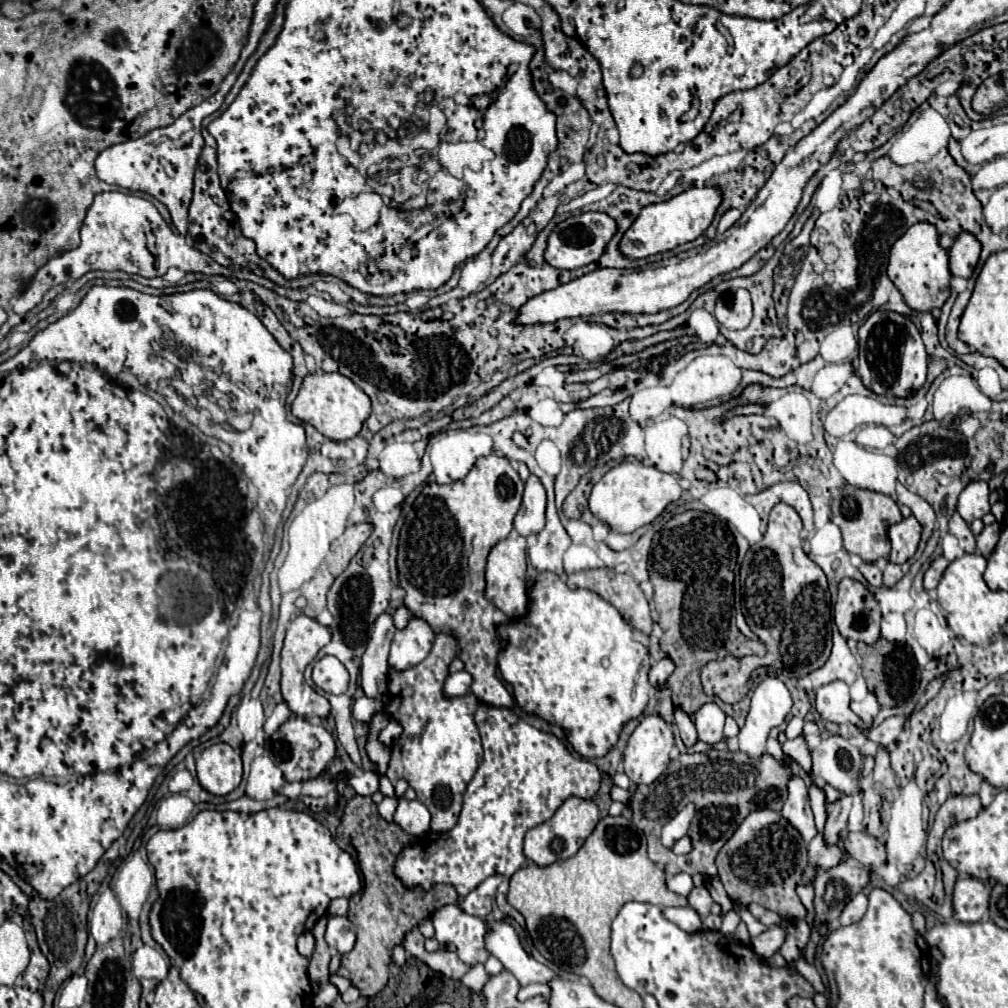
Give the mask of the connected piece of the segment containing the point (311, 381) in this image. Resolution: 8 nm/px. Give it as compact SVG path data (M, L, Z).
M316 371L304 377L302 387L292 403L292 415L304 423L310 423L316 431L332 441L346 441L360 433L364 421L370 417L370 399L348 377L340 373Z

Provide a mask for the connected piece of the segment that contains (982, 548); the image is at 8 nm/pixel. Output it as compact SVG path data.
M992 523L992 525L984 527L984 531L976 537L976 545L978 545L980 555L990 557L990 553L994 551L994 547L998 543L998 537L1000 537L1000 525L998 523Z

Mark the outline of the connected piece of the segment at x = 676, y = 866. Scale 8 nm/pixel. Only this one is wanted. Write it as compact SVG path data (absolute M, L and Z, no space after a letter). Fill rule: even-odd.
M710 749L706 753L678 753L666 773L656 779L652 785L638 785L634 799L630 803L634 811L634 825L644 831L648 839L648 855L654 863L664 865L668 875L674 873L702 873L706 877L714 877L716 863L714 857L722 849L722 845L732 837L732 833L738 829L738 825L756 809L772 809L780 811L784 805L784 799L788 795L788 779L792 779L794 769L788 759L788 763L780 763L778 759L772 759L772 755L764 753L760 759L750 759L744 753L732 753L732 751L718 751ZM686 803L696 805L696 817L690 825L690 839L694 849L690 855L674 855L670 849L666 849L660 843L660 829L662 825L674 817L682 805Z

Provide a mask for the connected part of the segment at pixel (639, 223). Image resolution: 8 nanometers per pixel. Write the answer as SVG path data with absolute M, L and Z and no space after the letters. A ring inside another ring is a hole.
M690 187L668 201L652 203L640 211L638 219L624 233L620 241L620 251L626 257L642 259L642 257L650 257L656 253L672 251L674 247L682 243L694 241L710 227L720 203L722 203L722 195L718 187Z

